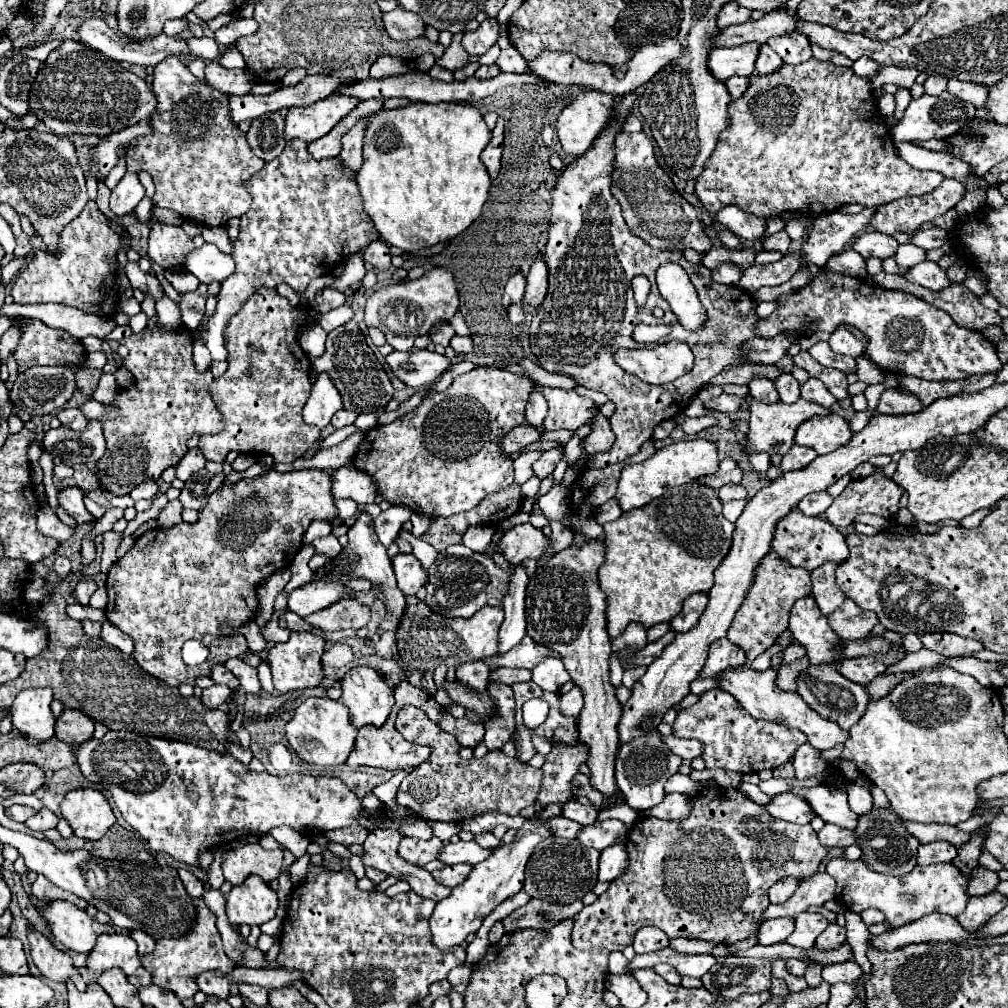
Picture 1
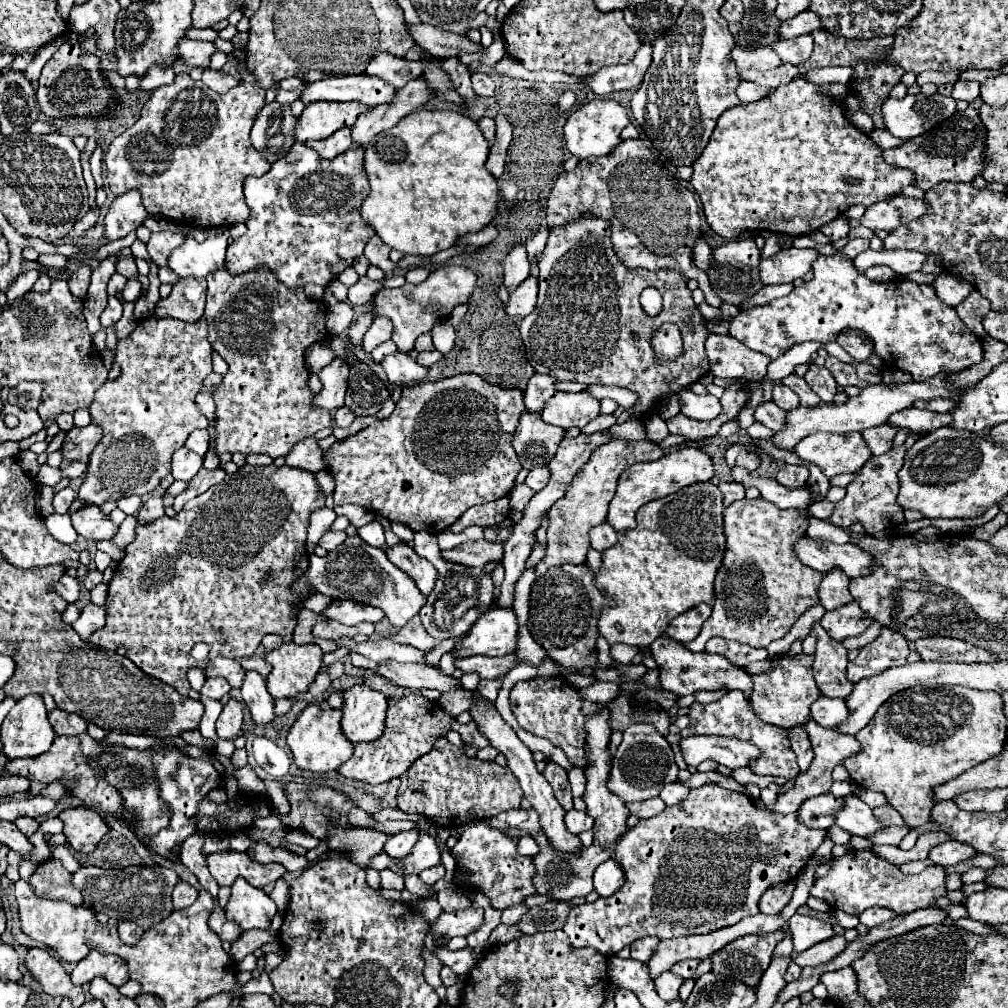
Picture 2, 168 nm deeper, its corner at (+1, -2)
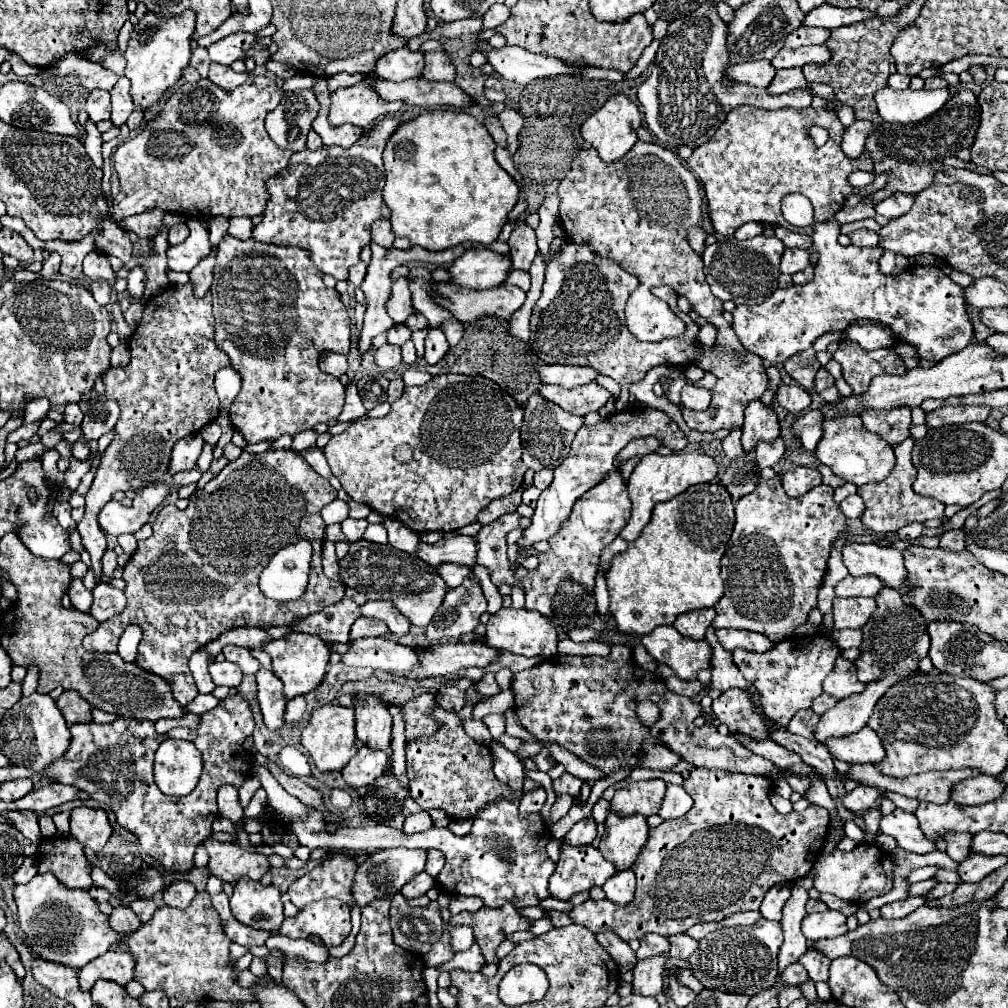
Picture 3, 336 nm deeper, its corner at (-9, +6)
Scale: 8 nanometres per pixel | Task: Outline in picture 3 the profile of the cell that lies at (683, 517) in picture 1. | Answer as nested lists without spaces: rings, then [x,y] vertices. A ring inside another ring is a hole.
[[[719,483],[693,485],[679,497],[659,503],[653,509],[651,521],[641,535],[629,543],[627,551],[613,557],[605,579],[611,595],[609,613],[615,619],[617,631],[635,633],[639,637],[651,633],[659,625],[673,625],[675,617],[693,609],[713,607],[723,597],[723,581],[719,577],[719,561],[735,525],[735,505],[729,491]]]

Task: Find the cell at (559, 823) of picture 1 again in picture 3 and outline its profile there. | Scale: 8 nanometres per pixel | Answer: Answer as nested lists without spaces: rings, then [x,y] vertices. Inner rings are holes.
[[[543,791],[525,793],[519,801],[519,813],[521,813],[521,817],[531,815],[531,813],[539,813],[543,805],[545,805],[545,793]]]

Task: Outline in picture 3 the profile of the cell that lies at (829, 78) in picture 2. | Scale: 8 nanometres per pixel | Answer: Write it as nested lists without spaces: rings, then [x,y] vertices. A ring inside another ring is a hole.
[[[753,61],[753,63],[739,63],[731,67],[731,73],[727,73],[727,77],[731,77],[733,81],[743,81],[755,87],[767,87],[773,77],[775,77],[775,67],[771,65],[771,61]]]

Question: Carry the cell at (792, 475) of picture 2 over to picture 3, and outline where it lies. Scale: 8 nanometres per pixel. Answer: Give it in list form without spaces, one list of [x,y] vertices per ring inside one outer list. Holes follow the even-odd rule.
[[[797,465],[797,467],[793,467],[781,475],[781,483],[783,483],[787,495],[799,497],[821,483],[821,473],[817,469]]]

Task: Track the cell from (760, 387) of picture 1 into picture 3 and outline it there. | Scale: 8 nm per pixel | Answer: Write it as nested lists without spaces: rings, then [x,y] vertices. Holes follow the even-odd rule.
[[[811,409],[805,415],[799,415],[793,423],[791,423],[791,431],[793,435],[801,441],[801,445],[809,451],[815,451],[815,445],[819,443],[821,435],[823,435],[823,419],[819,417],[819,409]]]

